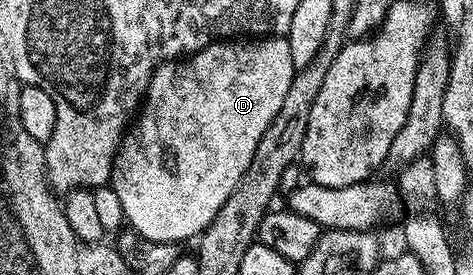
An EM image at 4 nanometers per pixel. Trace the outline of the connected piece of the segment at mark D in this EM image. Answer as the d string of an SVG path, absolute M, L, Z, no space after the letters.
M251 37L246 41L220 41L210 43L205 49L195 52L194 55L184 58L182 61L168 61L160 63L151 74L151 80L147 86L147 94L143 97L141 110L137 118L130 124L129 130L124 134L123 142L119 144L115 152L115 164L111 166L112 187L121 201L123 218L126 226L135 231L141 238L151 242L182 244L182 239L194 240L202 235L203 230L217 217L217 209L225 205L229 193L237 189L237 181L249 169L249 161L253 161L253 153L257 149L257 141L269 129L273 117L277 117L277 109L281 109L285 102L285 93L289 93L289 85L293 81L296 68L293 65L293 53L289 53L289 41L285 37Z

